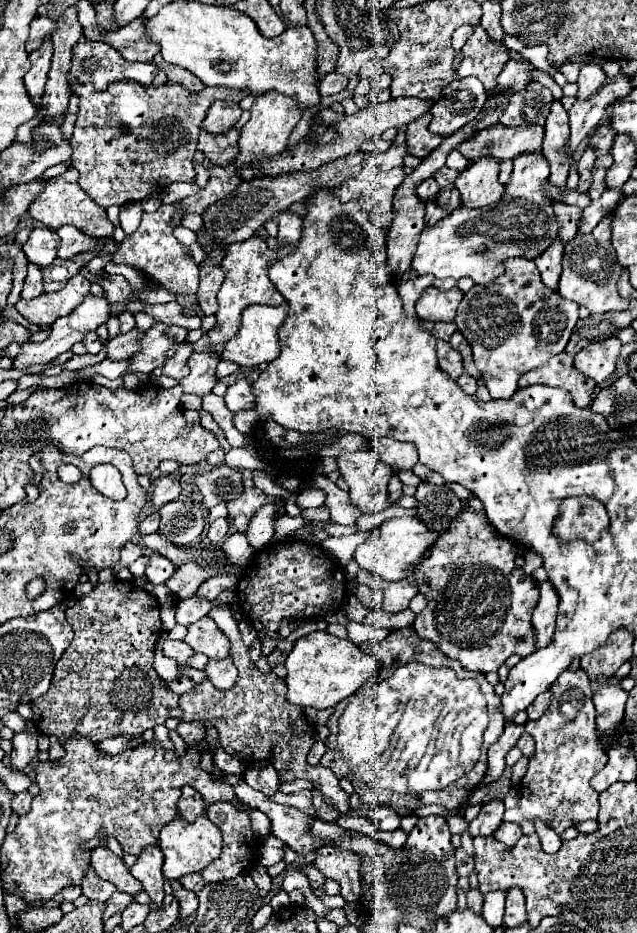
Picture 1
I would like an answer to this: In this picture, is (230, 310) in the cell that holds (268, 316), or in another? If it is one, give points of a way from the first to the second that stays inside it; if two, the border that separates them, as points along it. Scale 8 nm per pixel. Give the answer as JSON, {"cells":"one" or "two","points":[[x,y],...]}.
{"cells":"two","points":[[220,353],[223,351],[224,345],[238,332],[241,314],[246,307],[255,304],[280,306],[285,302]]}

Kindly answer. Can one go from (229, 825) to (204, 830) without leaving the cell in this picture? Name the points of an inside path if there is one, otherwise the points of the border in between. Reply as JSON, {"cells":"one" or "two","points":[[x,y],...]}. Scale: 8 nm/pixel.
{"cells":"two","points":[[200,872],[212,861],[218,859],[223,849],[222,832],[205,814]]}

